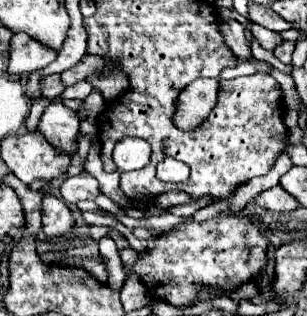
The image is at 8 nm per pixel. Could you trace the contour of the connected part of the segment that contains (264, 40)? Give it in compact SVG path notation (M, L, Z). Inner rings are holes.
M251 24L251 32L253 32L253 38L255 38L265 50L273 50L273 48L281 42L279 34L275 34L275 32L267 30L267 28L261 28L261 26L257 26L257 24Z

